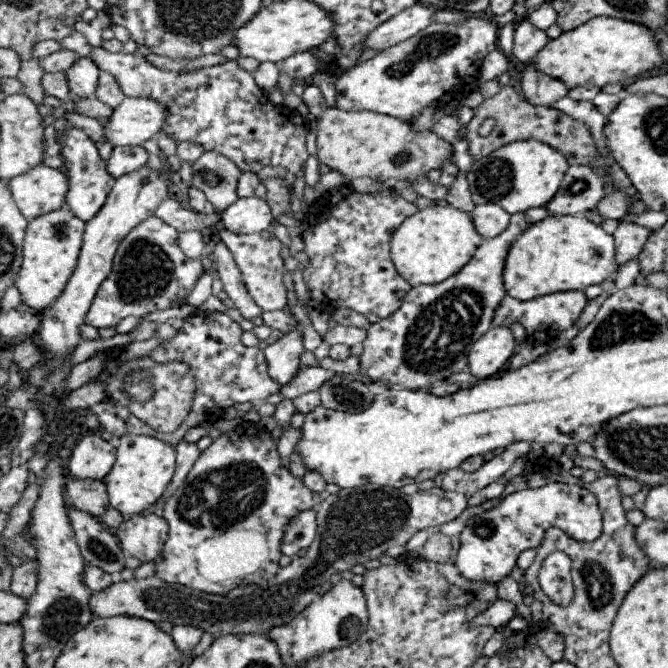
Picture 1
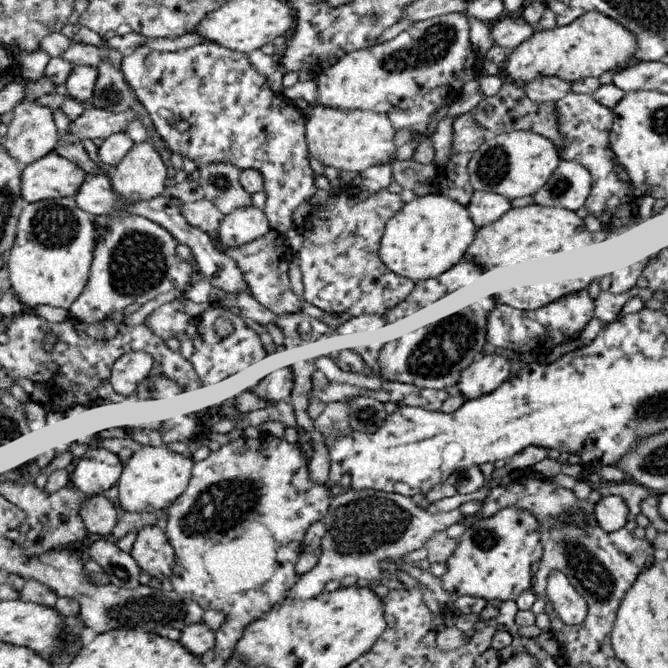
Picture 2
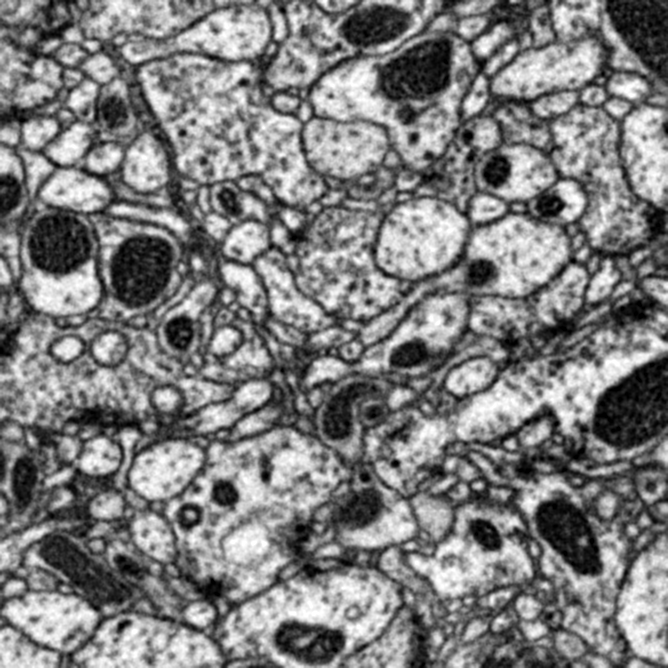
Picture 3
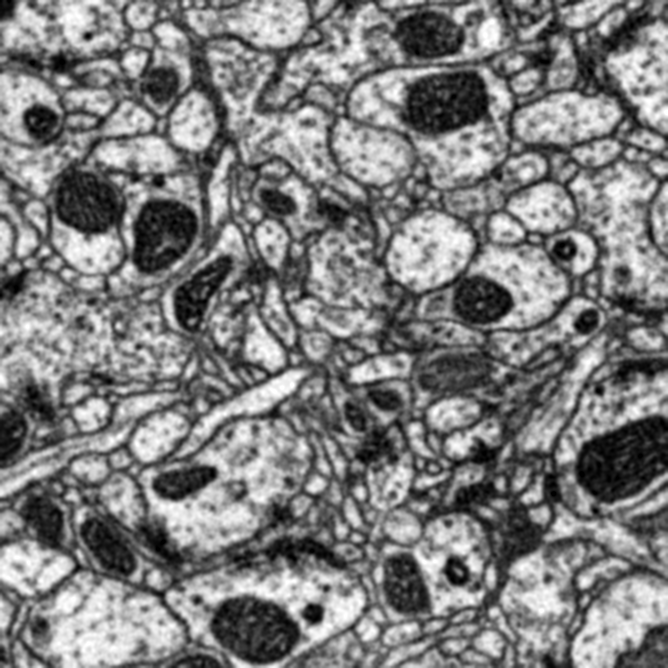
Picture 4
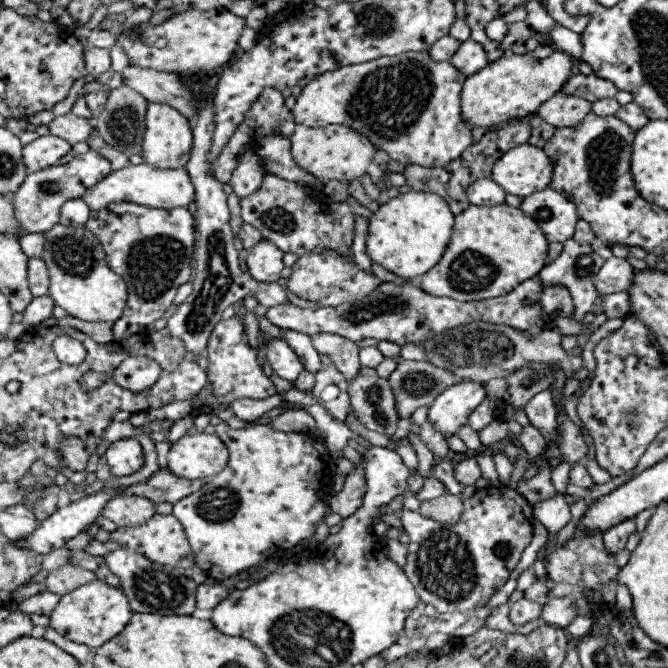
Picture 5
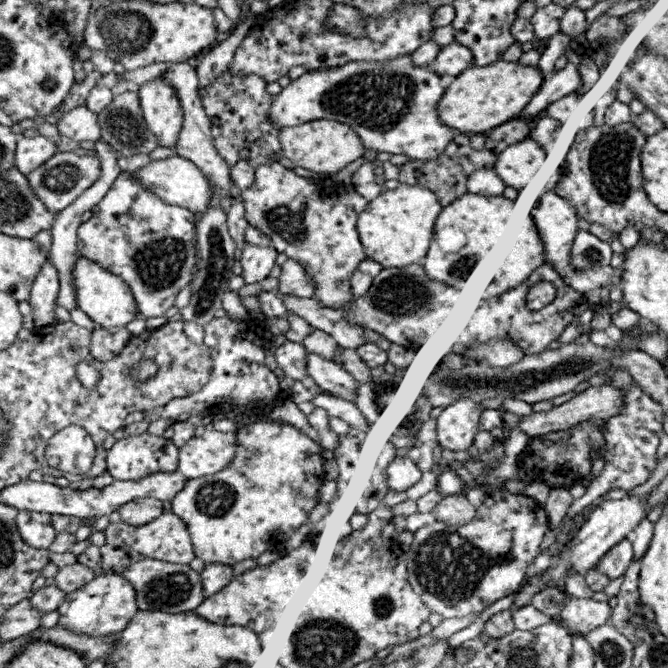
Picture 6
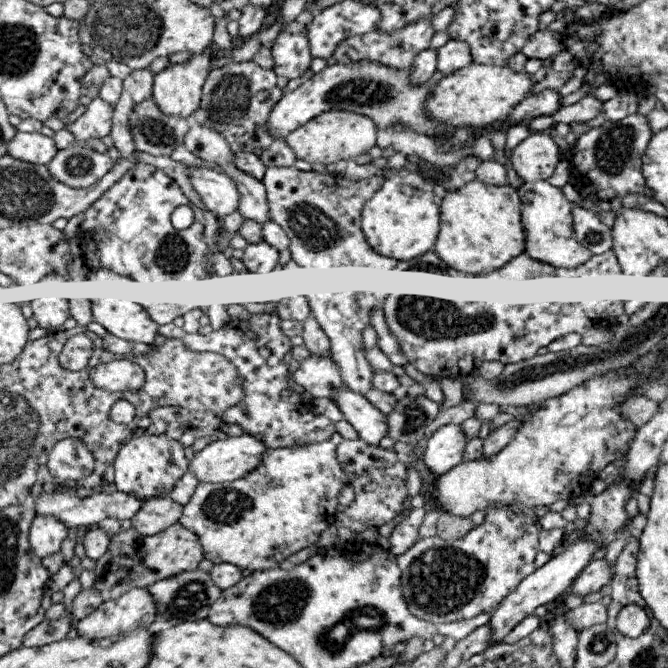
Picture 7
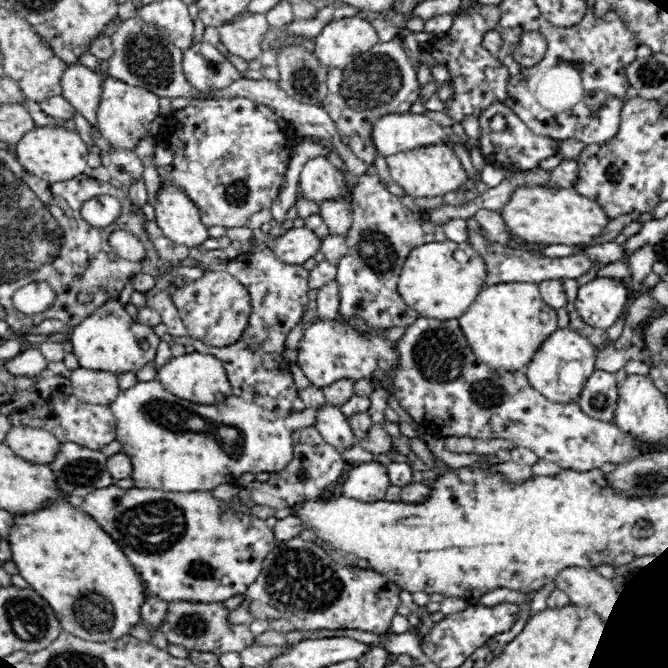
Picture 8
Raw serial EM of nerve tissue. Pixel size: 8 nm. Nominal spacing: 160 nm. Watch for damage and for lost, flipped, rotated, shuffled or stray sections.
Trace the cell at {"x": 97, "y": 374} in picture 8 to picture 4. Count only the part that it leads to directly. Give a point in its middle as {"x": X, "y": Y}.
{"x": 91, "y": 470}

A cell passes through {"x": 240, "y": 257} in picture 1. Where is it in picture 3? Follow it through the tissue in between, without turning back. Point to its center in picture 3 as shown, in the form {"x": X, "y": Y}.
{"x": 287, "y": 304}

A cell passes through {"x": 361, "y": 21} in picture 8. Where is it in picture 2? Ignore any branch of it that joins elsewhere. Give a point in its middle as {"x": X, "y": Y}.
{"x": 141, "y": 176}

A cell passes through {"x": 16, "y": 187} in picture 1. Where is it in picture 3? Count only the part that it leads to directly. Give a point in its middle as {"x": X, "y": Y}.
{"x": 72, "y": 189}

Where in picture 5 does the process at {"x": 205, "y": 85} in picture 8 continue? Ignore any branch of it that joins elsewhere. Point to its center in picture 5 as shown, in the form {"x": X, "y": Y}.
{"x": 39, "y": 205}

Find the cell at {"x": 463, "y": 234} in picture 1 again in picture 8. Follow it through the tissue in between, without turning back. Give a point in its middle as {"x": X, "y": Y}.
{"x": 439, "y": 282}

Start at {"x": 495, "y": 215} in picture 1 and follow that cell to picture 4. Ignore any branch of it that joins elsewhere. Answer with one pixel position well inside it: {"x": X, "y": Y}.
{"x": 504, "y": 230}

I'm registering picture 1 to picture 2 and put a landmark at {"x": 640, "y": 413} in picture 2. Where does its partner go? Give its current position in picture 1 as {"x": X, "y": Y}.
{"x": 636, "y": 400}

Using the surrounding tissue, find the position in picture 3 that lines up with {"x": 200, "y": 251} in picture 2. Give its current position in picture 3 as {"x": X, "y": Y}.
{"x": 202, "y": 256}

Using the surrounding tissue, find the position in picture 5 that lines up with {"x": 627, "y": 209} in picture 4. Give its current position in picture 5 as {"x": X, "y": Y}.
{"x": 600, "y": 158}

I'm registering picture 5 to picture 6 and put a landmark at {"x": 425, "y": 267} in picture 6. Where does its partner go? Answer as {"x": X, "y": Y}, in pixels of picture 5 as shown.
{"x": 433, "y": 272}

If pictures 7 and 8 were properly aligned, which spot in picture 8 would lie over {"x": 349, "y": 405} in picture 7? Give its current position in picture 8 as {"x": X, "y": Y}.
{"x": 316, "y": 389}

